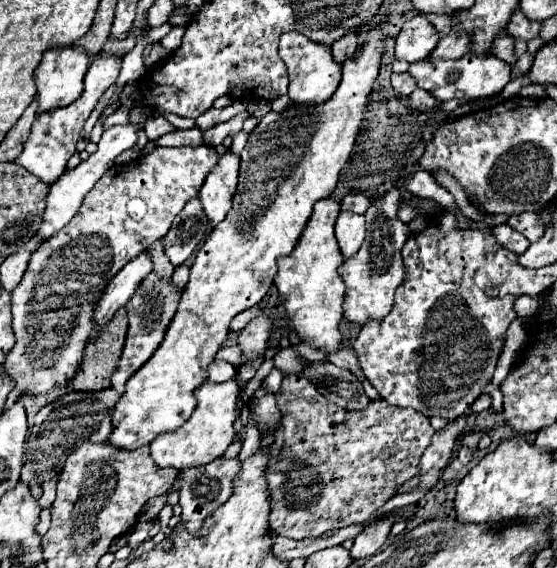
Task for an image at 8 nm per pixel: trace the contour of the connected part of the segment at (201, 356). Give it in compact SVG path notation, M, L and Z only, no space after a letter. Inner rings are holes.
M384 29L370 33L364 45L352 57L346 59L342 81L330 99L314 105L292 103L282 113L270 111L250 133L250 139L240 155L240 183L234 195L232 209L228 211L226 219L212 229L206 243L198 251L192 265L190 281L184 287L178 311L166 331L166 339L162 341L158 351L128 379L126 393L114 407L112 435L108 441L116 447L136 449L142 445L150 445L160 433L176 431L190 419L192 411L196 409L194 391L208 379L208 365L214 361L218 349L224 345L230 321L238 313L262 301L262 297L272 287L274 275L278 271L276 259L292 253L312 215L314 203L328 197L336 189L340 169L346 165L356 145L356 137L360 133L360 125L368 105L368 95L374 89L376 77L380 73L386 35L388 33Z

